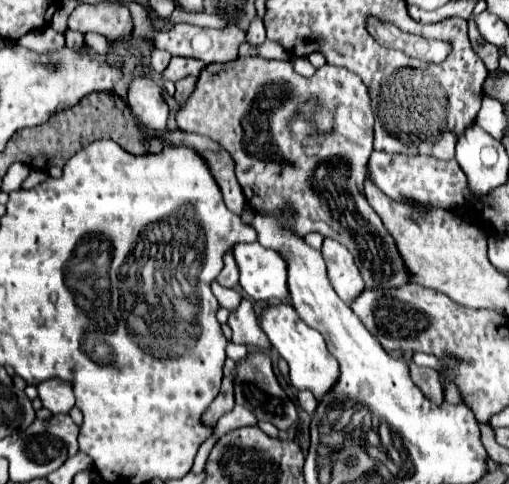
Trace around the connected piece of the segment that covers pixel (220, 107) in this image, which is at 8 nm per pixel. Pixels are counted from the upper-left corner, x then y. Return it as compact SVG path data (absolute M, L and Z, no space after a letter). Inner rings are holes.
M238 57L230 63L210 63L204 67L202 77L198 77L194 93L176 113L176 123L182 131L200 133L214 139L220 147L230 151L236 163L236 177L244 189L246 201L258 213L278 211L286 201L298 211L294 229L298 235L308 235L312 231L322 233L324 237L336 239L346 245L356 259L356 265L364 277L366 287L398 287L408 283L408 273L402 265L402 259L396 251L394 239L384 229L376 211L368 205L364 195L364 177L366 163L370 159L372 143L374 143L374 115L370 107L370 93L358 75L352 71L344 71L344 67L330 67L328 63L320 67L314 77L306 79L298 75L292 63L280 59L264 59L264 57ZM316 95L336 95L342 99L334 109L332 127L328 131L320 131L316 123L298 119L300 105Z

